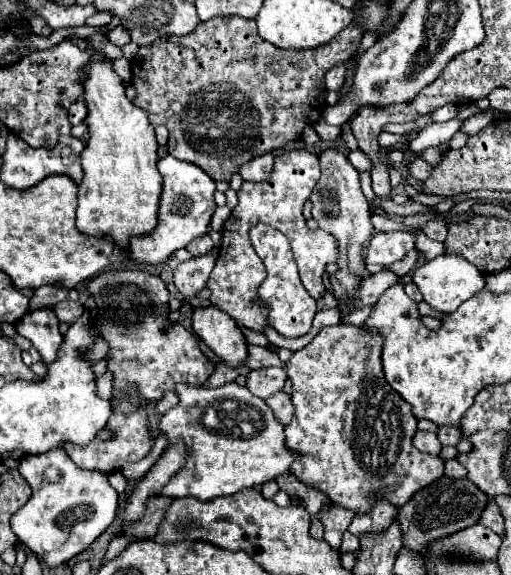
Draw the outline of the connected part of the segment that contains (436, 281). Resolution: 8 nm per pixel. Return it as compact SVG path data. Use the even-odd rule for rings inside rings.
M438 255L422 263L414 269L412 281L418 285L420 293L424 295L424 301L440 313L454 313L466 299L474 297L478 291L484 289L484 275L460 255Z

